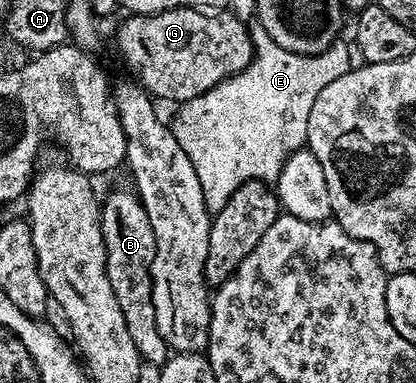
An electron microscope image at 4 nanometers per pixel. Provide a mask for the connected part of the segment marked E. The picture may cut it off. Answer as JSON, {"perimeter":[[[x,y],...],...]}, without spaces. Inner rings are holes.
{"perimeter":[[[260,23],[251,29],[253,38],[253,62],[246,69],[220,81],[211,91],[199,95],[190,101],[182,101],[176,106],[177,114],[171,120],[171,128],[179,147],[187,151],[187,159],[191,159],[191,167],[195,167],[195,175],[199,175],[199,183],[203,187],[203,199],[207,203],[210,214],[216,214],[231,199],[231,195],[241,184],[248,181],[276,182],[283,171],[283,163],[296,149],[306,148],[307,119],[311,119],[311,106],[319,91],[327,87],[327,83],[335,83],[339,75],[347,75],[351,68],[349,49],[344,40],[334,41],[327,51],[315,55],[305,55],[289,51],[287,47],[279,47],[271,35]]]}

